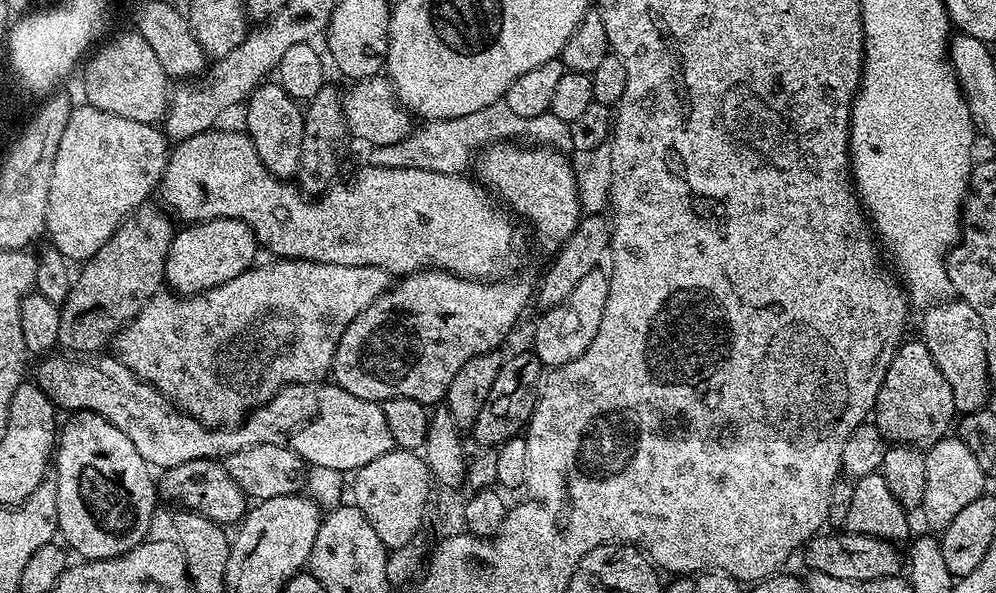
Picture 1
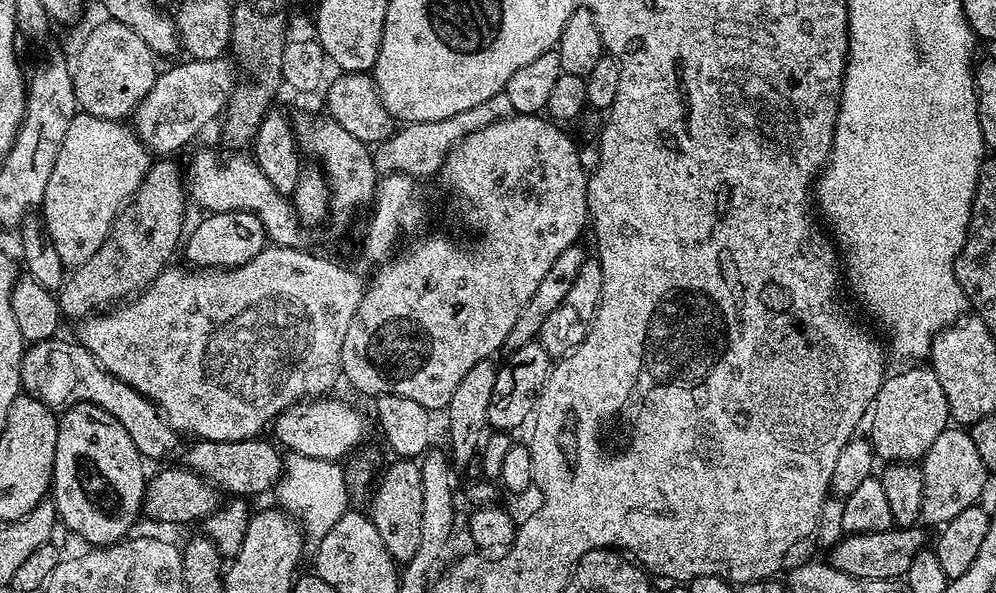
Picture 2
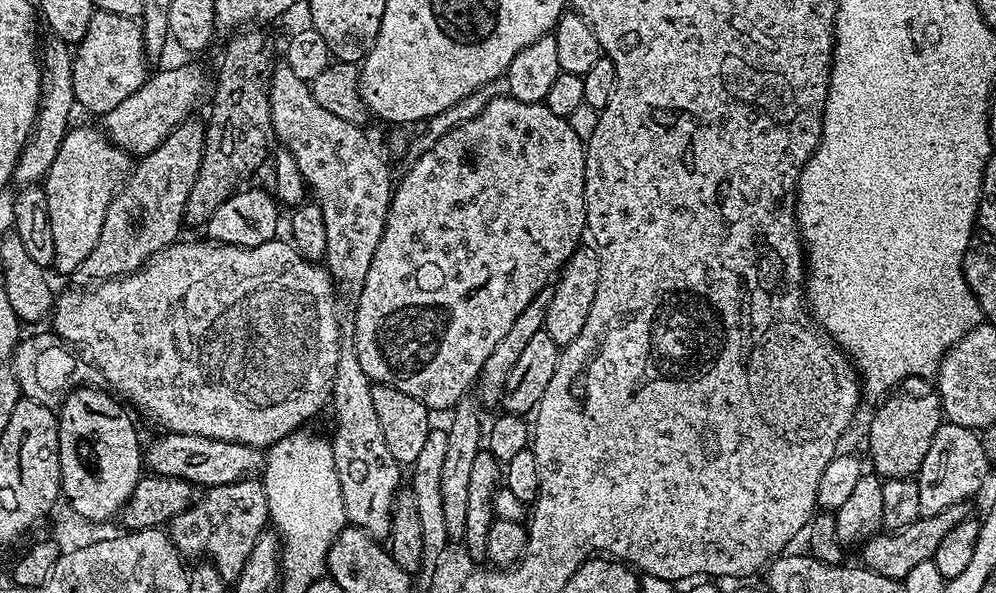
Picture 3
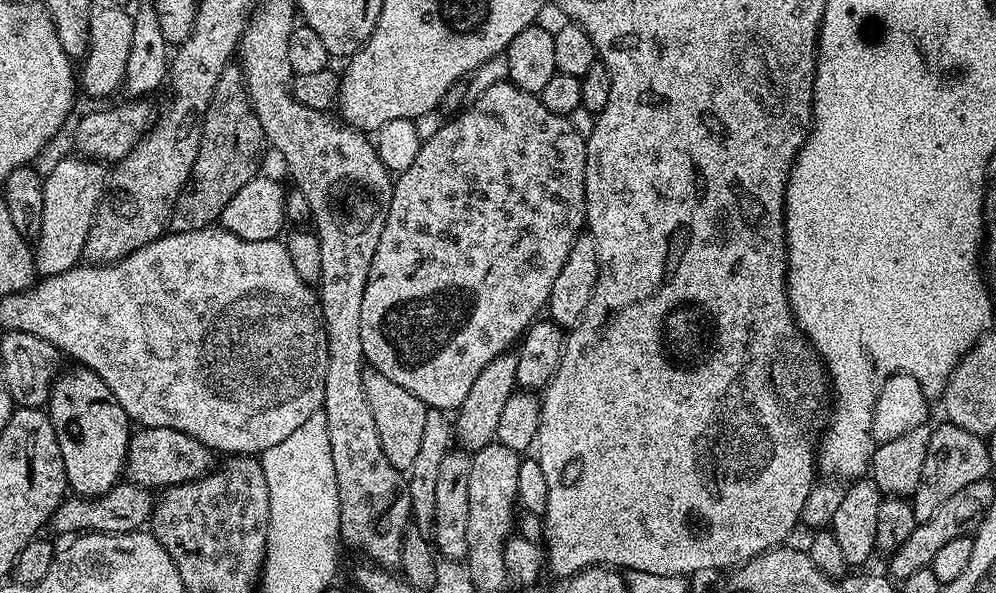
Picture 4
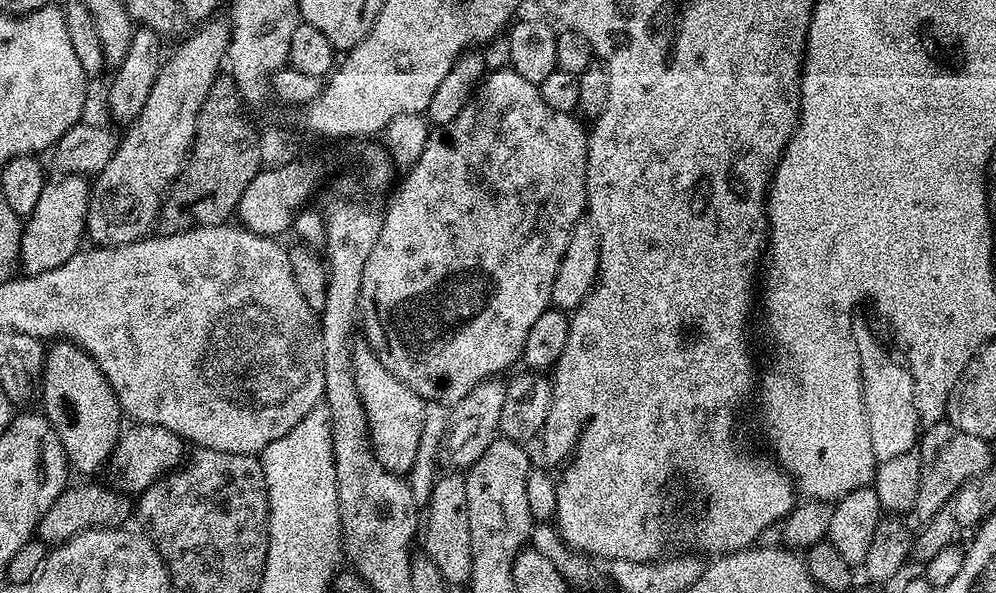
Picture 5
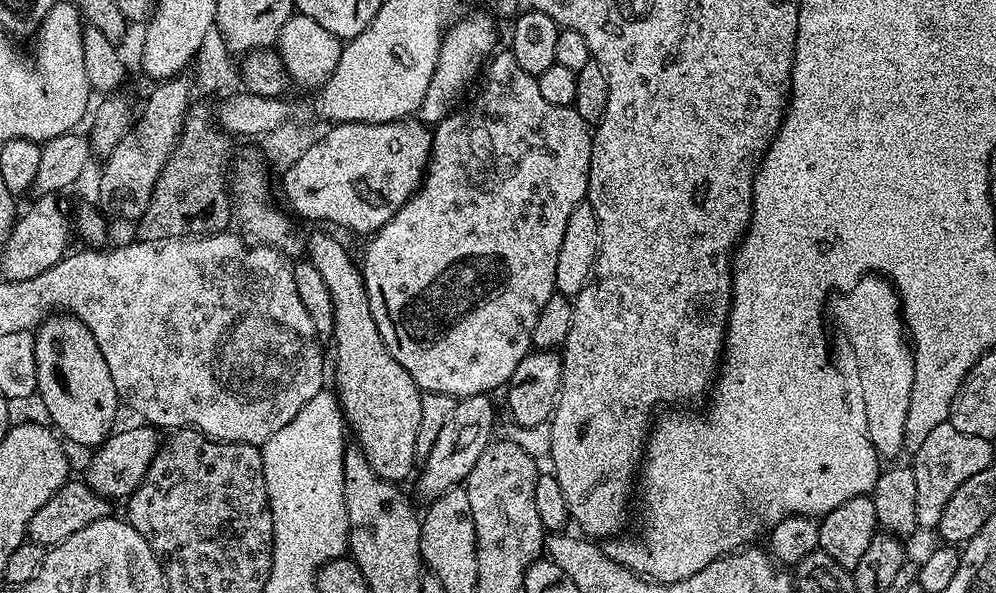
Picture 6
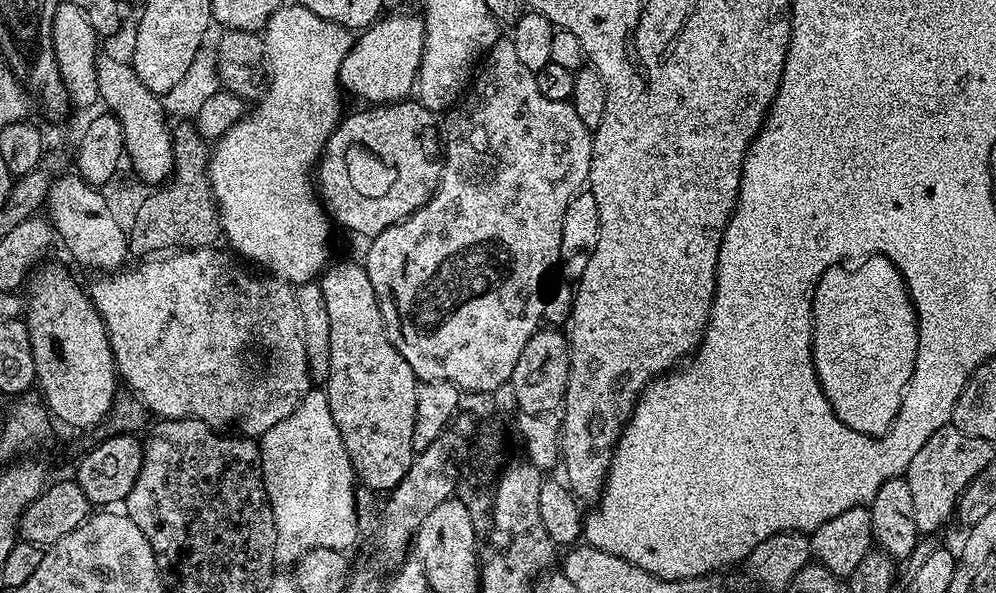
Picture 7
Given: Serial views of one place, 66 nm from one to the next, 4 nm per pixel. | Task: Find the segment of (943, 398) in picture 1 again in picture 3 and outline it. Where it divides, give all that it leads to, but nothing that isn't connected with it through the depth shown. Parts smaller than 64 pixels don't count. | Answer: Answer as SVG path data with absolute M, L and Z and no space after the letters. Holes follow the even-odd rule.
M935 391L924 392L921 396L896 396L885 399L884 404L876 412L872 425L868 428L868 452L872 455L871 471L884 480L915 477L922 466L922 458L926 458L926 450L930 450L930 442L942 423L940 398Z

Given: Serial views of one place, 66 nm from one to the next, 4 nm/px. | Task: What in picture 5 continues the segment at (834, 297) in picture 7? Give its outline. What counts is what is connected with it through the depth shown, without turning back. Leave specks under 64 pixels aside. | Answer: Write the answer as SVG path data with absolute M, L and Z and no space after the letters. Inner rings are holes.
M868 332L859 333L856 347L860 349L860 380L864 383L864 407L868 410L872 453L877 462L890 462L890 458L898 458L898 454L913 451L922 432L916 409L916 382L913 373L880 345L878 337Z

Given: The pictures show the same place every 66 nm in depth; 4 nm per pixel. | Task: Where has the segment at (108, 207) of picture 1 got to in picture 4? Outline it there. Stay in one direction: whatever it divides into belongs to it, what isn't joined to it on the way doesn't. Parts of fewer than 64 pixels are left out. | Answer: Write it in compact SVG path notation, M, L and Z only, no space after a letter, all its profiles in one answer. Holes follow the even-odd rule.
M71 155L58 161L44 176L42 230L34 244L36 271L41 277L57 276L81 263L100 199L106 191L105 165Z

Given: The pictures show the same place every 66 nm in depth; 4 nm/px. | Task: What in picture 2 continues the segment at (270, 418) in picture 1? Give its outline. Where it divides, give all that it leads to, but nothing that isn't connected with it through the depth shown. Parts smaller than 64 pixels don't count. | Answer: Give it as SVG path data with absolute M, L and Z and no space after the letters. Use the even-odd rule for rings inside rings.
M53 338L37 344L28 344L20 363L20 383L27 395L41 400L53 410L72 408L75 404L102 406L106 414L114 414L118 422L130 434L130 442L138 449L141 457L149 461L160 460L176 448L178 433L169 426L164 413L147 400L134 386L130 386L114 374L110 374L97 362L94 354L79 344L68 340ZM309 398L291 404L274 422L275 443L285 449L288 447L289 453L298 452L312 458L337 462L355 453L356 443L363 438L368 424L364 421L363 414L354 405L347 404L344 400L328 399L332 398ZM149 456L149 457L148 457Z

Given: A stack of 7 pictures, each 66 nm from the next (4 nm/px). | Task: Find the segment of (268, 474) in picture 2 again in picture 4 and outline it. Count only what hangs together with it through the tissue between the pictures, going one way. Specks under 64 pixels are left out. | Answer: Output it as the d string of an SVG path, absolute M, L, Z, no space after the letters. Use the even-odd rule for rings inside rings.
M140 428L131 433L128 441L128 462L126 476L131 483L149 490L172 488L176 484L185 484L197 480L212 471L214 453L198 438L190 438L182 430L169 428Z

